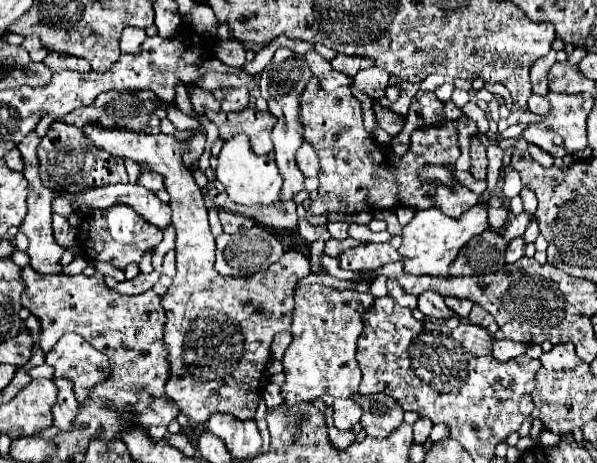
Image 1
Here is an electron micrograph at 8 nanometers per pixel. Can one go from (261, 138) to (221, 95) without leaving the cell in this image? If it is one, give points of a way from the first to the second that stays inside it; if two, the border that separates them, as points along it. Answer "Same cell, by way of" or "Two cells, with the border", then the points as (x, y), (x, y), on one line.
Two cells, with the border (219, 111), (225, 112), (226, 114), (235, 111), (242, 111), (243, 109), (245, 109), (245, 107), (248, 107), (251, 104)

